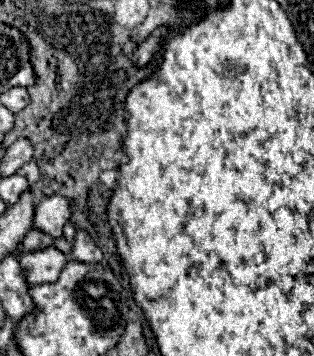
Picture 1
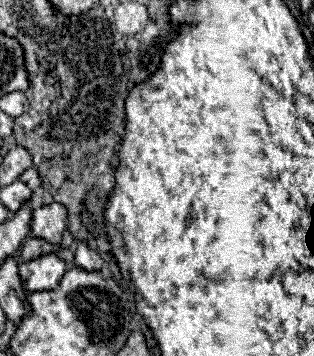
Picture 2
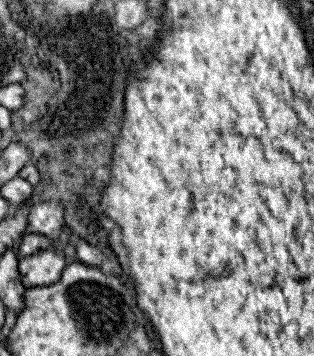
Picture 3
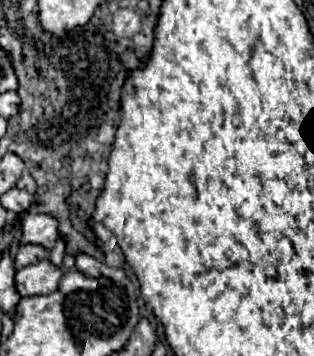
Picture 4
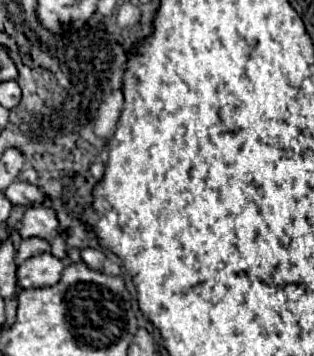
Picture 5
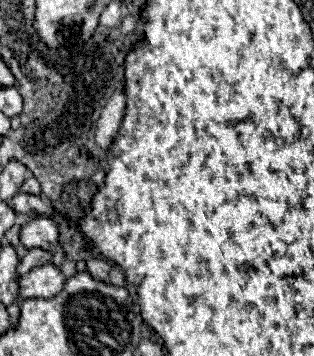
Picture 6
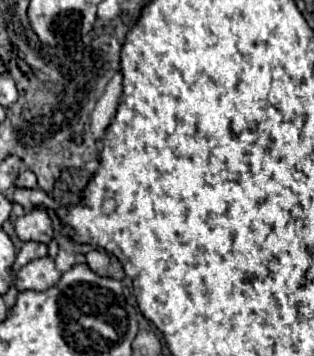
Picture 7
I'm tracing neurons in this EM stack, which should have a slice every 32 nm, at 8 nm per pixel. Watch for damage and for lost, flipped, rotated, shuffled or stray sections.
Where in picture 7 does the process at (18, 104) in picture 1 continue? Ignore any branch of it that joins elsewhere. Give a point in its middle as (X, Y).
(0, 87)

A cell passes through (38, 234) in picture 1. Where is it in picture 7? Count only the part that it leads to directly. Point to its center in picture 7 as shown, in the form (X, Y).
(32, 250)

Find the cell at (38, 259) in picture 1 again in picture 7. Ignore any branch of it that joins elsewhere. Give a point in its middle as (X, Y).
(37, 275)

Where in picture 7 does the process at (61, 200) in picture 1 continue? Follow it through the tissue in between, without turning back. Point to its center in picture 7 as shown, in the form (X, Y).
(36, 225)

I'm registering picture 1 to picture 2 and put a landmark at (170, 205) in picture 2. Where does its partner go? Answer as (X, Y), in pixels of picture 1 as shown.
(170, 199)

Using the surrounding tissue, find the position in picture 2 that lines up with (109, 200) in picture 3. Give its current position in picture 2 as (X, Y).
(109, 206)

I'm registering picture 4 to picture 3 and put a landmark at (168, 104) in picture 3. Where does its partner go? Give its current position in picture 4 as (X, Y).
(171, 95)

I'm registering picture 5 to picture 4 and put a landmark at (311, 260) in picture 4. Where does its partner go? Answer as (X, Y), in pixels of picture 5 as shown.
(308, 269)

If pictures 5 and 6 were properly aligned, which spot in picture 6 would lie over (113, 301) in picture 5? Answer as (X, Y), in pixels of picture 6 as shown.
(116, 310)

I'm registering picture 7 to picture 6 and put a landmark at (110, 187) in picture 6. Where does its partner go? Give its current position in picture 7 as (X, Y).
(107, 178)

